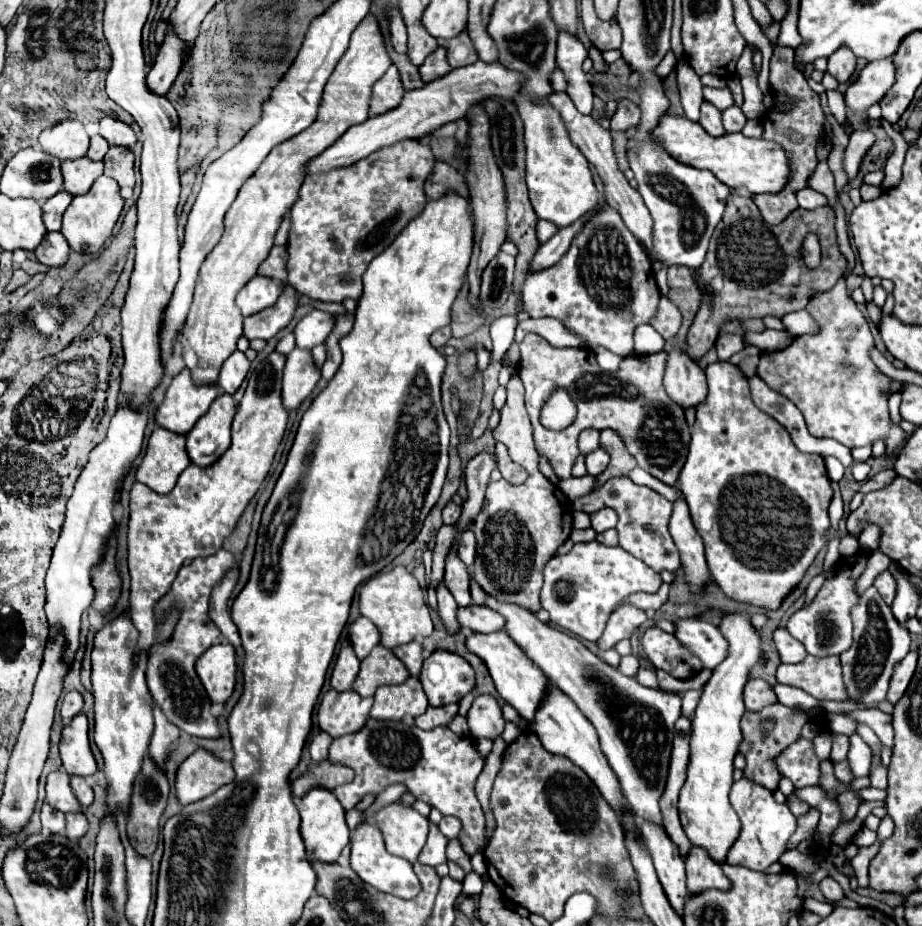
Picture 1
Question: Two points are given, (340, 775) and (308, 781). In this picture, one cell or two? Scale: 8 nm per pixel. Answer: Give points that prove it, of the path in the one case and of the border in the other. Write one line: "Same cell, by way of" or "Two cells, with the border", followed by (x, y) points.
Same cell, by way of (324, 772)

